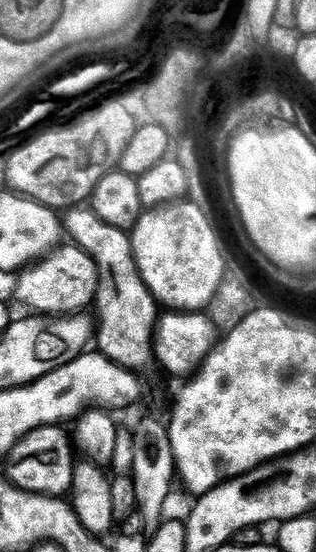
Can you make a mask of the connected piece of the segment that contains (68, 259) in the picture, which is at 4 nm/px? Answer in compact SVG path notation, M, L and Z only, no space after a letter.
M76 247L65 248L58 248L50 253L48 257L36 262L32 267L26 268L16 278L16 280L18 279L17 297L29 308L26 310L32 311L37 315L77 315L85 311L88 305L90 308L96 302L99 275L97 274L95 263L82 249Z

